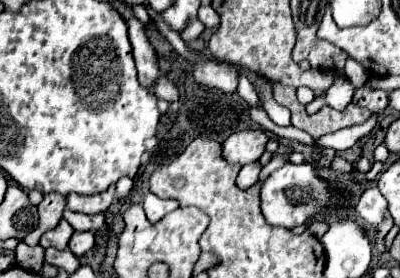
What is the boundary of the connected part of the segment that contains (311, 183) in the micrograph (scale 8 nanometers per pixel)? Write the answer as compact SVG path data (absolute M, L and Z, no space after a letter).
M285 163L281 169L273 171L265 179L265 183L261 185L259 197L261 197L261 211L265 219L271 225L285 227L285 229L303 225L309 217L313 217L317 211L323 209L323 203L337 205L339 199L343 199L339 193L335 193L335 189L327 181L321 181L315 175L315 169L311 167L311 163L301 163L301 165Z

